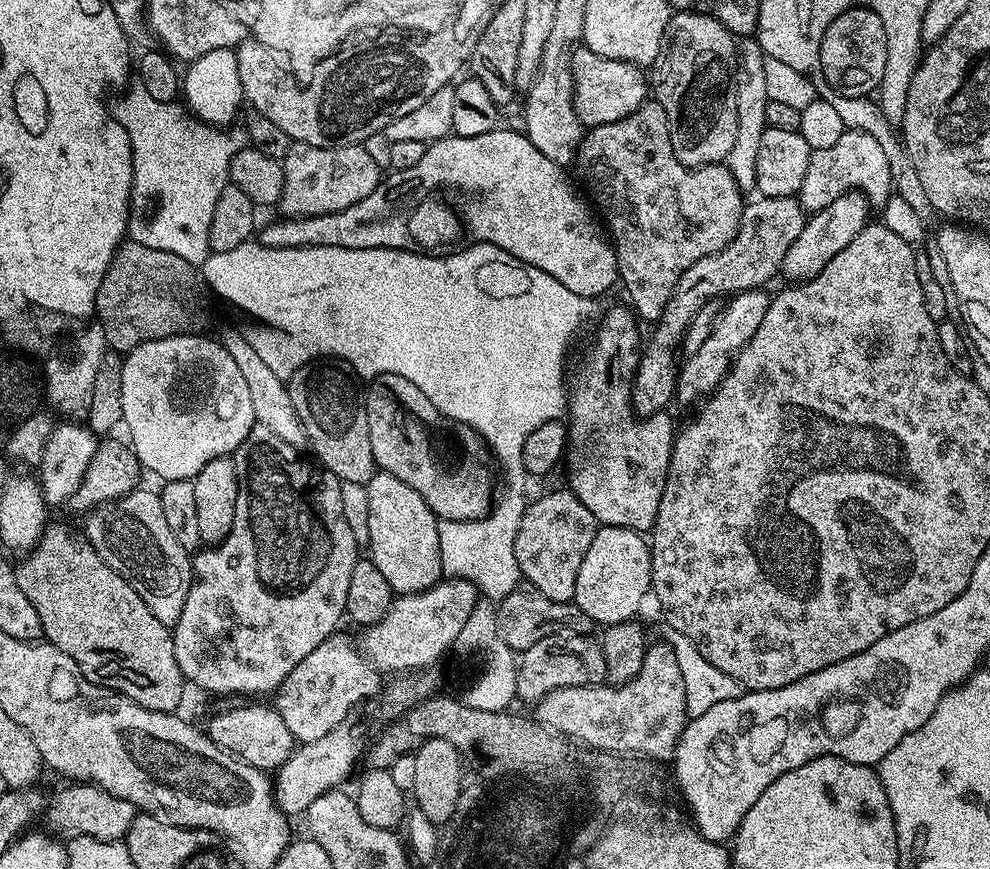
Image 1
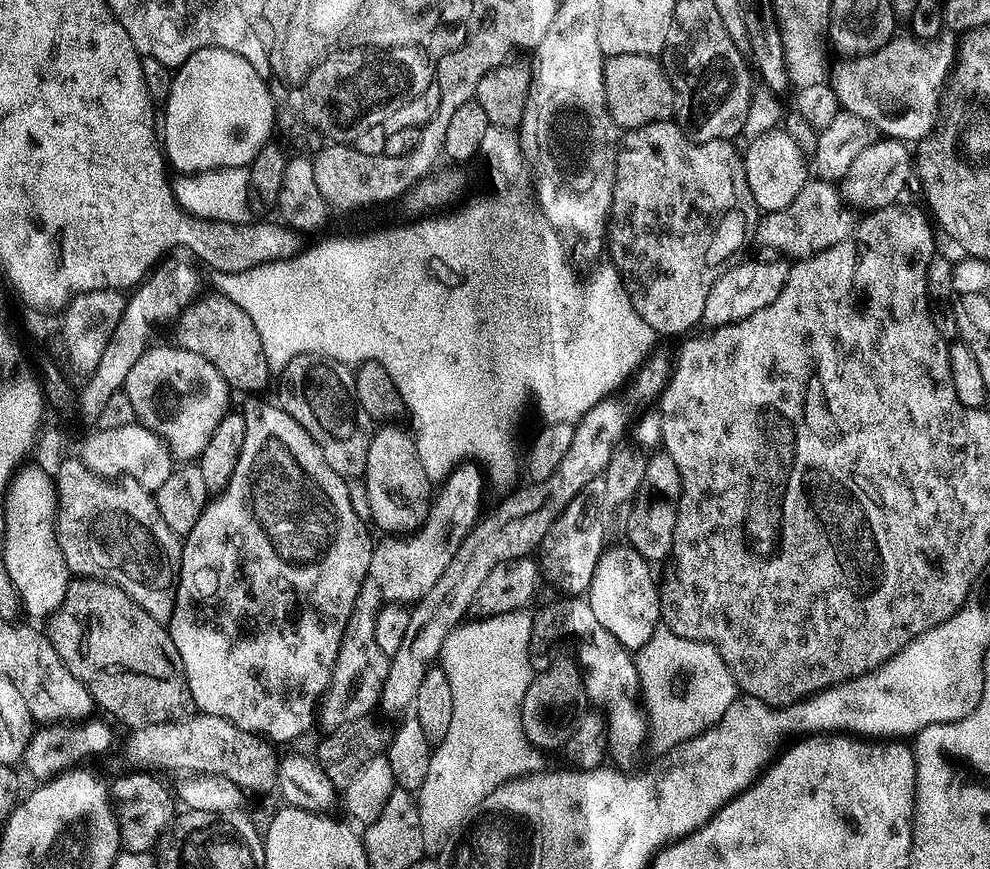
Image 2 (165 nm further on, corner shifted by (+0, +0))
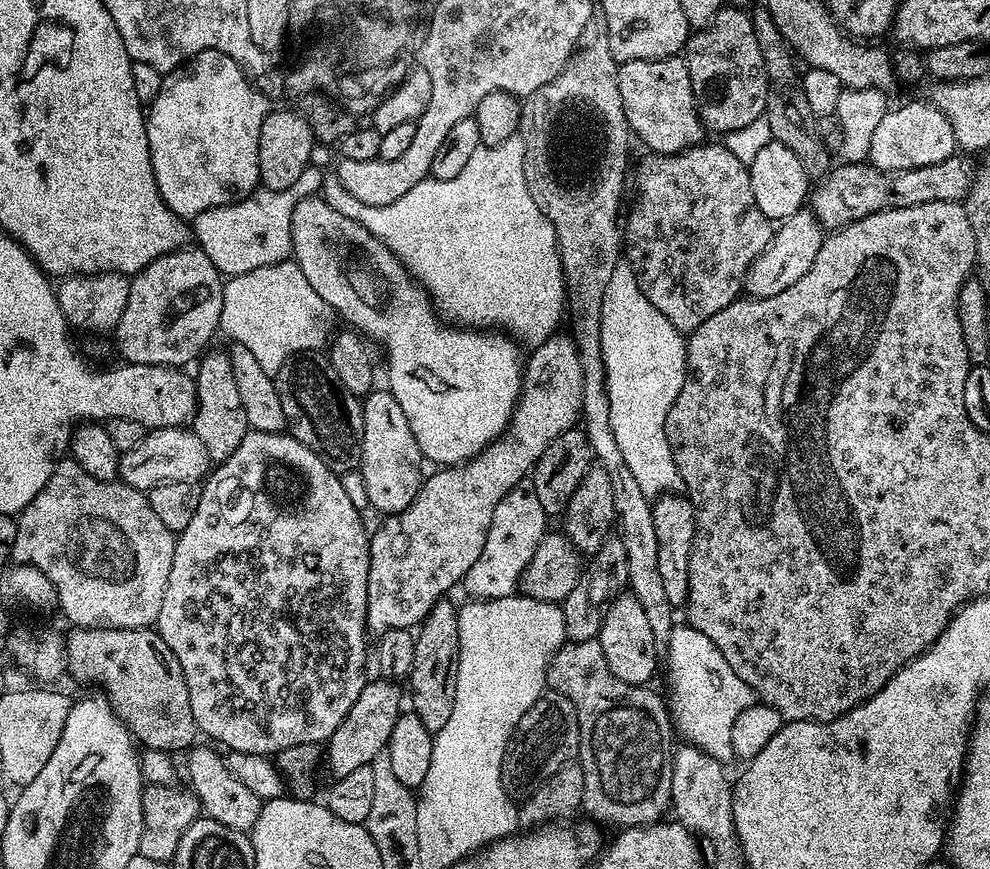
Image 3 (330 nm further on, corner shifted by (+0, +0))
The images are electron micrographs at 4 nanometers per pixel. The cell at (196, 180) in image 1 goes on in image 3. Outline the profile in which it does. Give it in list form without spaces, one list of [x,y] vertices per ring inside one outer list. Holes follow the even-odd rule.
[[[310,166],[302,170],[302,178],[298,178],[298,182],[286,190],[257,187],[250,196],[191,217],[191,235],[224,278],[241,276],[262,266],[281,264],[292,256],[294,206],[308,196],[317,195],[323,189],[324,177],[323,171]]]

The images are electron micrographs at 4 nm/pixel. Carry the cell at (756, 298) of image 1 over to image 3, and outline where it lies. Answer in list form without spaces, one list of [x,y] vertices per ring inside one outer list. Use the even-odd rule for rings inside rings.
[[[808,206],[779,221],[766,250],[762,250],[762,254],[758,254],[758,258],[749,266],[743,291],[752,298],[770,298],[770,294],[782,294],[782,290],[794,286],[794,282],[798,282],[798,278],[802,278],[802,274],[814,266],[814,258],[818,258],[825,235],[825,229],[821,228],[818,218]]]

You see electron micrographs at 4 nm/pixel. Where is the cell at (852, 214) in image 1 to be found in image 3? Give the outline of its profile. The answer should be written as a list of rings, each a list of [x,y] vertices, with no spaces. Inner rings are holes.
[[[912,100],[901,108],[889,107],[888,112],[874,129],[868,160],[879,172],[901,172],[922,166],[934,166],[946,158],[957,155],[956,135],[943,112],[931,102],[923,104]]]

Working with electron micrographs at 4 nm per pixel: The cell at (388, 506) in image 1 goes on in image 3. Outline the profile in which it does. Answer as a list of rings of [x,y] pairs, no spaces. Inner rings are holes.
[[[387,390],[369,392],[362,400],[362,458],[358,469],[366,482],[369,505],[380,514],[406,510],[420,493],[420,464],[420,448],[410,430],[410,422],[406,422],[406,414],[402,414],[402,406],[398,406],[398,398]]]

